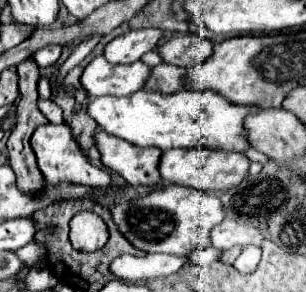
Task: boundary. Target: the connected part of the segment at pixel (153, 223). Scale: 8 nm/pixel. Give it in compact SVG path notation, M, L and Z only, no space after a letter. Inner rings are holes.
M165 186L159 192L153 192L135 202L121 202L109 208L119 232L139 250L145 252L163 252L175 256L191 256L199 248L211 246L211 230L223 218L223 204L215 194L199 192L187 186Z

